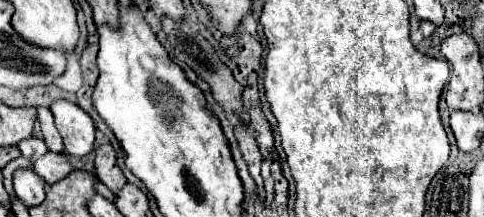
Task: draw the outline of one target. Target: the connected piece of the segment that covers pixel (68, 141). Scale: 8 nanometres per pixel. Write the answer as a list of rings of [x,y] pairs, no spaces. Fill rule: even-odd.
[[[55,101],[51,107],[57,131],[63,139],[63,153],[73,157],[85,157],[93,151],[95,143],[95,123],[93,119],[75,103]]]

